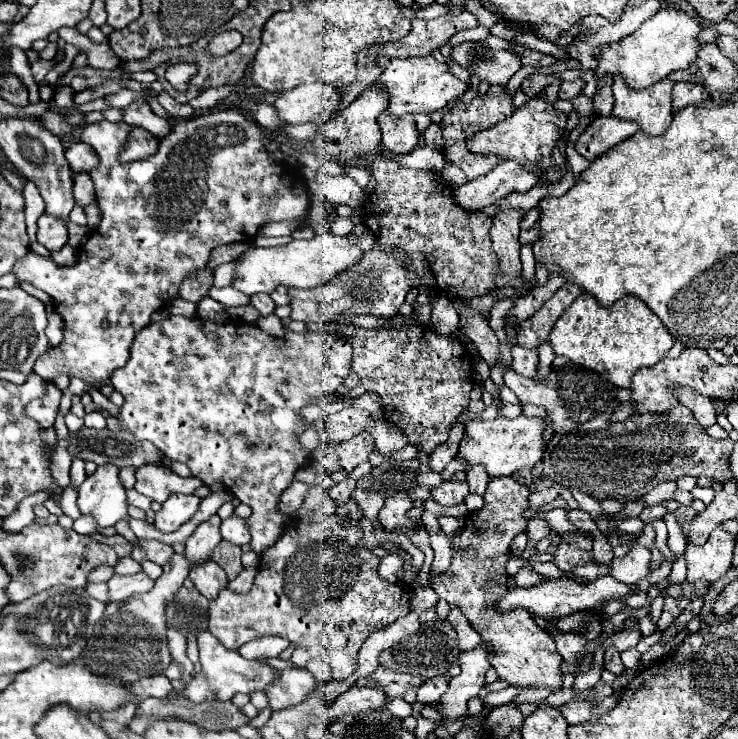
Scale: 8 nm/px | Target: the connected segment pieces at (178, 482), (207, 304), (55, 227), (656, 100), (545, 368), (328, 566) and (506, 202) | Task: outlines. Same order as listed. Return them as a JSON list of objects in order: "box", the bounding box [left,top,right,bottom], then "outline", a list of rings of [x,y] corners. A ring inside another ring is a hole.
[{"box":[134,464,202,504],"outline":[[[148,464],[148,466],[140,466],[136,470],[136,486],[134,488],[140,494],[148,496],[150,500],[156,500],[162,504],[174,492],[192,494],[200,486],[202,486],[202,482],[196,478],[180,478],[170,468],[152,468]]]},{"box":[198,298,230,322],"outline":[[[204,298],[202,302],[198,302],[198,316],[202,320],[214,320],[214,322],[230,320],[230,314],[226,312],[226,308],[212,298]]]},{"box":[36,214,68,252],"outline":[[[42,214],[38,218],[38,234],[36,234],[38,242],[48,250],[48,252],[56,252],[60,250],[66,240],[68,240],[68,228],[62,220],[56,220],[48,214]]]},{"box":[612,78,674,136],"outline":[[[666,78],[652,88],[632,92],[624,88],[622,80],[614,80],[612,90],[616,104],[612,116],[638,122],[640,130],[648,132],[650,136],[664,134],[672,122],[672,86],[674,82]]]},{"box":[538,342,554,376],"outline":[[[542,342],[542,346],[540,346],[540,366],[538,366],[538,376],[548,376],[548,372],[550,372],[550,364],[552,364],[552,360],[554,360],[554,350],[552,350],[552,346],[548,344],[548,342]]]},{"box":[208,503,410,680],"outline":[[[334,503],[334,516],[326,518],[322,524],[300,524],[298,520],[292,522],[284,530],[280,540],[260,556],[258,576],[250,592],[240,596],[230,588],[224,588],[220,596],[210,604],[208,630],[218,638],[222,646],[226,646],[228,650],[238,650],[242,644],[266,634],[284,636],[296,646],[296,604],[300,604],[300,608],[308,608],[306,648],[314,650],[316,656],[330,664],[332,678],[342,680],[358,668],[358,650],[364,640],[374,630],[380,630],[410,612],[408,586],[380,580],[380,558],[376,558],[372,550],[358,546],[358,540],[364,536],[364,530],[354,520],[346,516],[336,516],[336,509]]]},{"box":[490,169,575,300],"outline":[[[568,169],[566,175],[555,185],[536,185],[530,190],[530,192],[526,192],[526,194],[512,194],[512,196],[506,196],[504,200],[500,200],[500,202],[496,202],[498,204],[498,208],[500,208],[500,212],[498,212],[498,216],[494,218],[494,226],[492,226],[492,230],[490,230],[490,238],[494,240],[494,252],[498,254],[498,260],[500,260],[500,276],[496,276],[494,278],[494,288],[490,290],[490,294],[496,298],[496,300],[504,300],[504,298],[500,298],[496,292],[498,290],[502,290],[502,288],[514,288],[514,290],[518,290],[518,296],[524,296],[526,294],[526,288],[524,288],[524,282],[522,282],[522,262],[520,262],[520,242],[518,242],[518,232],[520,232],[520,218],[522,218],[522,214],[526,212],[526,210],[530,210],[530,208],[534,208],[534,206],[538,206],[538,202],[540,202],[540,198],[544,198],[546,196],[560,197],[564,195],[570,188],[572,188],[575,184],[575,179],[573,177],[572,172]]]}]

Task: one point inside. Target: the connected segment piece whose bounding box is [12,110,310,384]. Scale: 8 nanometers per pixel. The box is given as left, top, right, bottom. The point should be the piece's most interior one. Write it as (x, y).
(211, 182)

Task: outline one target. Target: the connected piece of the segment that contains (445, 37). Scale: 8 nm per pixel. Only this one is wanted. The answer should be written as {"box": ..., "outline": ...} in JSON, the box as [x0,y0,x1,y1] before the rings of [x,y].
{"box":[382,10,478,58],"outline":[[[468,10],[458,16],[444,14],[436,20],[412,20],[410,32],[396,40],[396,46],[382,44],[382,56],[388,58],[408,58],[408,56],[430,56],[430,52],[438,50],[446,44],[456,32],[478,26],[478,20]]]}

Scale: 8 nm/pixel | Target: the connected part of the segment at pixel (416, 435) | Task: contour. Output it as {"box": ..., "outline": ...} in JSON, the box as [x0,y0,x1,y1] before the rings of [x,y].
{"box":[336,324,474,454],"outline":[[[344,324],[342,328],[336,330],[336,336],[352,344],[354,352],[352,352],[350,370],[360,376],[360,384],[366,388],[366,392],[374,392],[380,396],[384,416],[406,434],[410,444],[430,454],[432,448],[448,440],[448,430],[456,422],[458,414],[468,408],[470,402],[468,394],[474,386],[472,358],[456,336],[442,336],[434,332],[430,326],[422,326],[422,324],[412,324],[402,328],[376,328],[376,330]]]}

